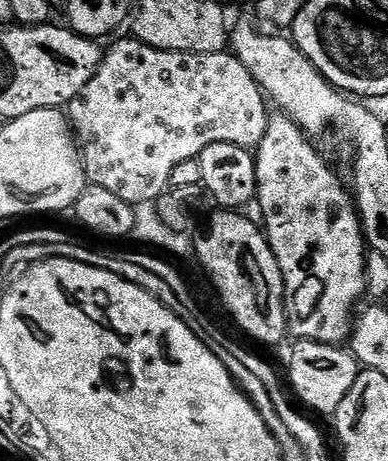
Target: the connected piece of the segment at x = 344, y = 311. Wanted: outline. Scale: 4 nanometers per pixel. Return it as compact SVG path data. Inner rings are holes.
M278 112L271 117L270 122L266 126L266 131L264 132L264 136L260 140L260 144L256 148L256 153L254 154L254 163L256 164L256 184L258 185L258 193L256 195L256 200L260 204L260 207L263 208L263 222L262 226L264 227L264 233L268 241L270 241L270 247L272 248L272 252L276 256L276 260L280 264L280 272L284 276L284 288L286 289L286 329L288 331L289 337L294 340L301 340L304 342L323 342L324 344L328 344L329 346L337 346L339 344L345 343L347 339L349 339L352 333L352 319L355 317L356 309L354 310L354 305L357 304L361 298L364 298L366 294L366 280L365 280L365 266L368 255L368 247L366 245L366 239L362 233L362 222L358 219L358 208L354 204L354 200L351 194L351 191L348 189L347 183L346 186L342 183L342 178L337 174L336 171L333 170L332 167L326 163L326 158L321 154L320 151L317 150L315 143L311 141L311 139L306 137L306 133L300 129L296 123L293 122L292 119L286 117L285 114Z

